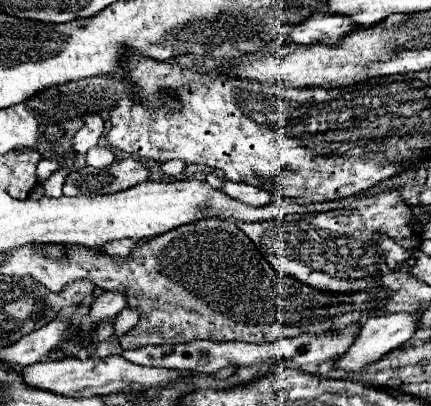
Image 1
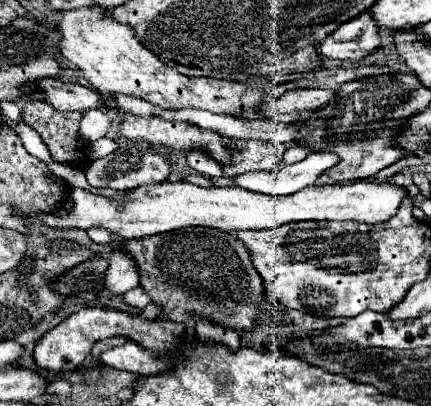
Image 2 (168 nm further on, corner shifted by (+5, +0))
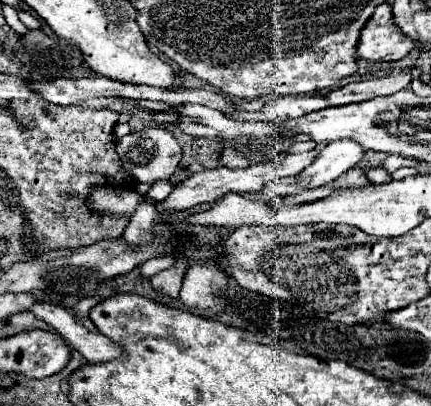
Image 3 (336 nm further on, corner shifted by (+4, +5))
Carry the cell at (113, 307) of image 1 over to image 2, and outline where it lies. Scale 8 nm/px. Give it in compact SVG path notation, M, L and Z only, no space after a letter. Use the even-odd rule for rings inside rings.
M116 246L116 250L112 250L110 254L110 266L106 270L104 288L114 296L122 296L136 286L138 286L138 270L134 268L134 262L130 260L130 256L126 256L124 252L118 252L118 246Z

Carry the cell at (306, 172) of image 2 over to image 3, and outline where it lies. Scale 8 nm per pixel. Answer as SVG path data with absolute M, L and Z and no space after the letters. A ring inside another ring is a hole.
M355 139L333 141L319 153L317 161L301 173L299 185L325 185L335 181L341 173L359 165L363 157L365 149Z

